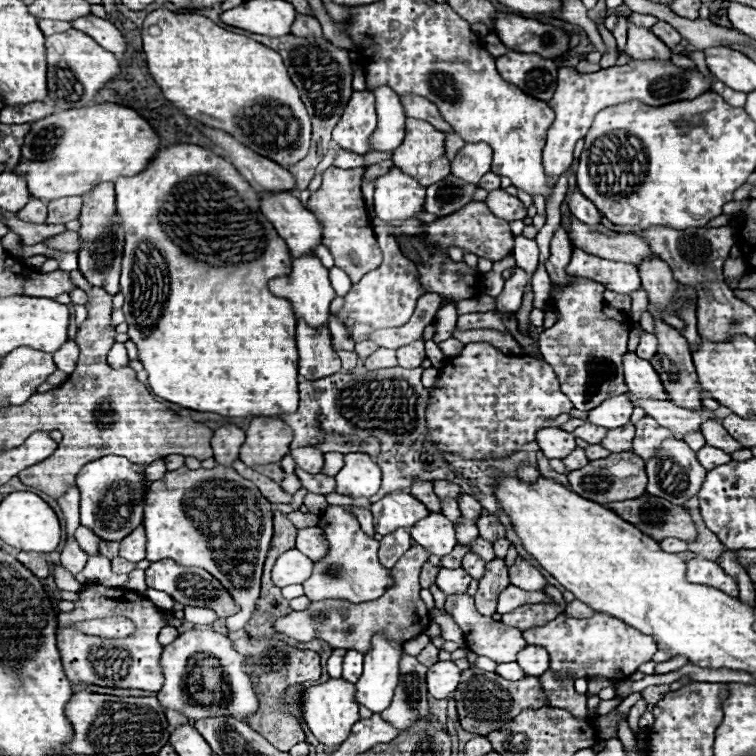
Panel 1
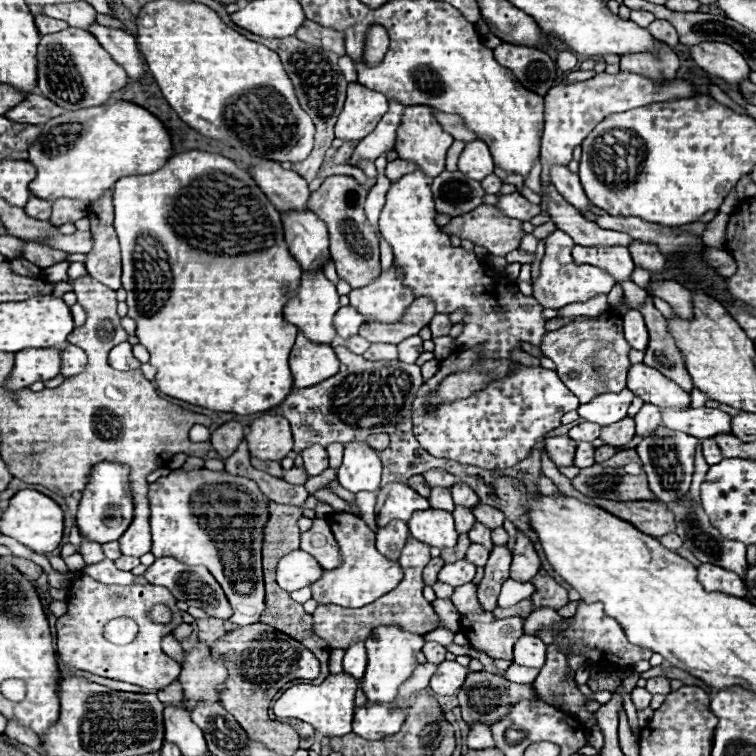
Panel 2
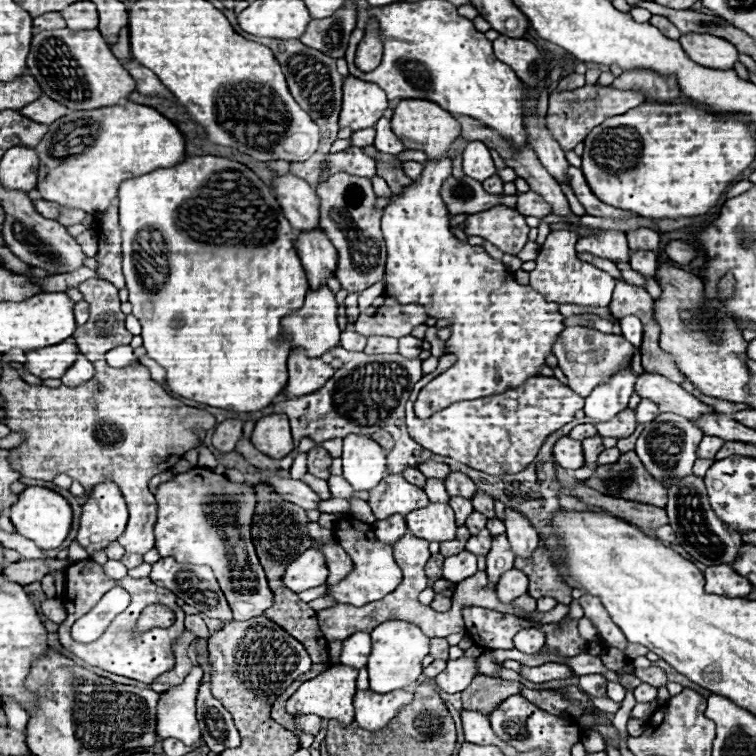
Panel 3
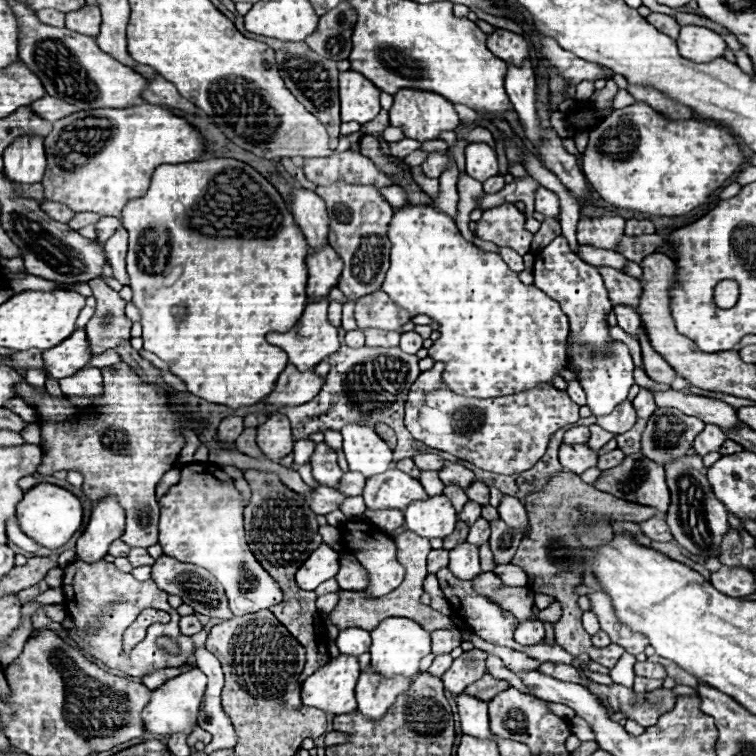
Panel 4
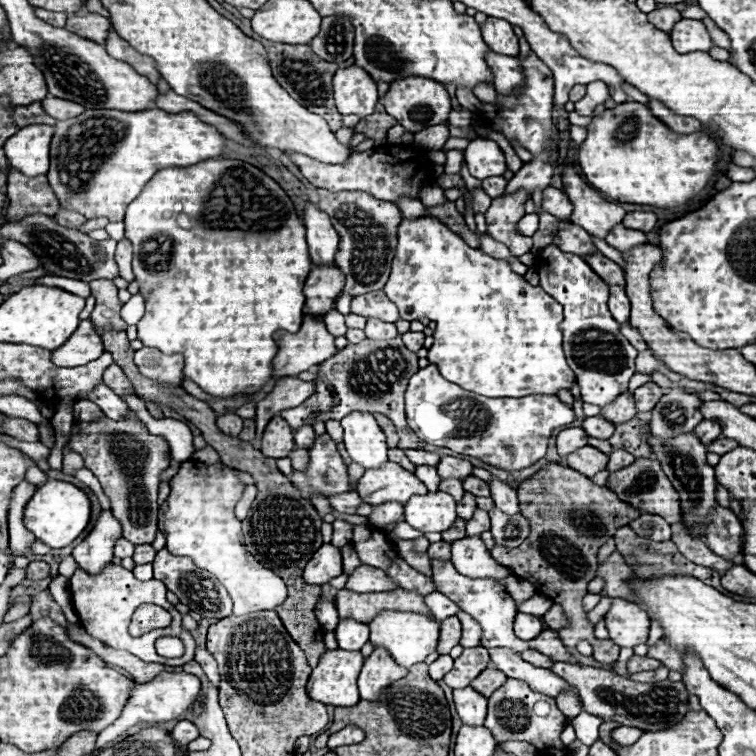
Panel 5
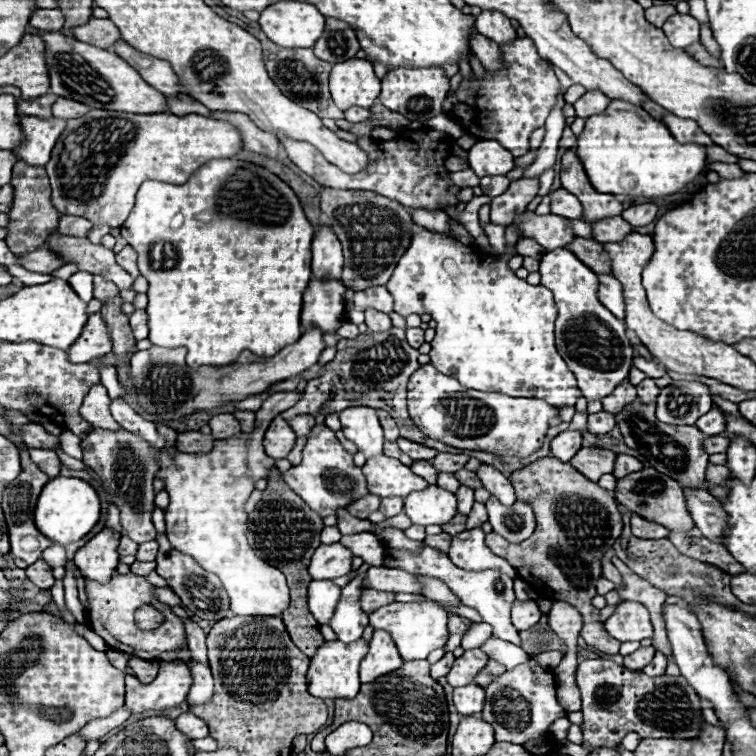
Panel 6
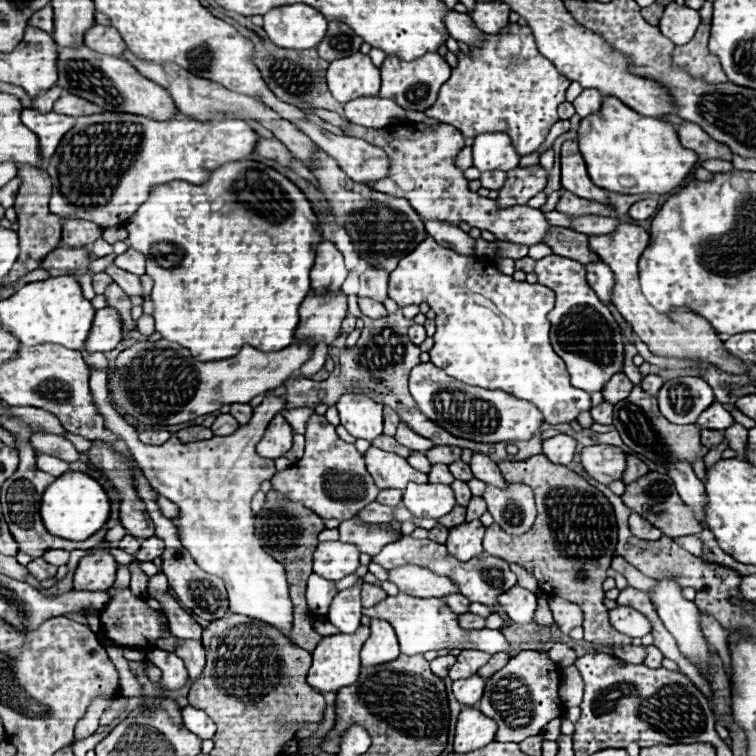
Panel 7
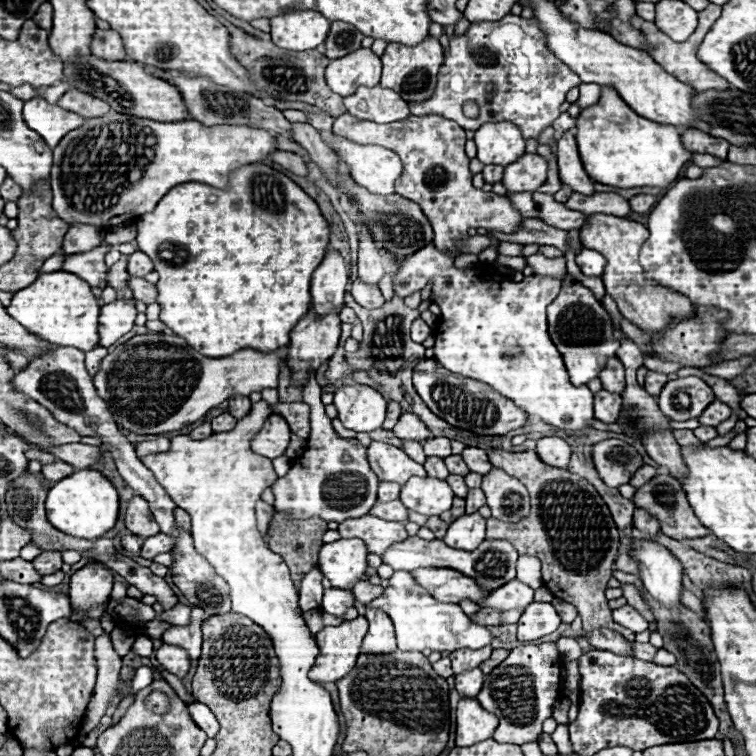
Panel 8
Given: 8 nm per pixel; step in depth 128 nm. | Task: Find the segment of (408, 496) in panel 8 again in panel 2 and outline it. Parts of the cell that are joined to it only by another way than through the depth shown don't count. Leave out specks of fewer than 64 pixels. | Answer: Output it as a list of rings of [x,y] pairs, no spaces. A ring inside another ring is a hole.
[[[426,510],[426,512],[414,512],[414,516],[408,520],[410,534],[416,540],[422,540],[436,548],[454,548],[458,540],[458,532],[454,530],[454,518],[446,510]]]

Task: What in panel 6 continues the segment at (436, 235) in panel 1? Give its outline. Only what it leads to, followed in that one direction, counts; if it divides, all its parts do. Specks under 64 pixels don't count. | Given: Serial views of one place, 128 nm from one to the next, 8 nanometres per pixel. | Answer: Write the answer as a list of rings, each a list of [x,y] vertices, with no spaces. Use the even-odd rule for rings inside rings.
[[[530,178],[514,180],[502,196],[492,198],[492,202],[490,202],[492,224],[508,226],[514,220],[514,216],[518,216],[520,212],[526,210],[528,202],[538,194],[538,190],[540,190],[540,180],[538,178],[534,178],[534,180],[530,180]],[[522,240],[522,242],[516,242],[516,248],[522,256],[530,256],[530,258],[536,258],[536,256],[542,256],[544,254],[544,247],[536,242],[528,242],[528,240]]]

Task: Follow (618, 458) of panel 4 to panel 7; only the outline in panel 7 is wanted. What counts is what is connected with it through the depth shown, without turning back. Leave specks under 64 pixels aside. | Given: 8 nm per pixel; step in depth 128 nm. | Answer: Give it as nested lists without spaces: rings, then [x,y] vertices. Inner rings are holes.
[[[628,456],[628,460],[626,460],[626,470],[624,470],[622,480],[624,480],[626,484],[632,484],[634,480],[638,480],[640,476],[646,476],[648,472],[650,472],[648,466],[646,466],[640,458],[636,458],[636,456]]]

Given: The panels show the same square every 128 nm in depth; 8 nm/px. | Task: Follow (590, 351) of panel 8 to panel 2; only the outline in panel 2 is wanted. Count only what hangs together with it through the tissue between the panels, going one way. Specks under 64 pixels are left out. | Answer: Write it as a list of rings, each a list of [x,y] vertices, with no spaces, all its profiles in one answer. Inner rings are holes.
[[[556,230],[546,238],[546,254],[540,262],[540,276],[532,280],[534,298],[544,308],[560,308],[560,304],[572,302],[588,302],[600,294],[608,296],[610,290],[616,286],[616,280],[608,272],[602,272],[602,268],[594,268],[590,264],[574,264],[572,246],[574,240],[562,230]],[[624,388],[622,392],[606,392],[586,404],[582,404],[578,408],[578,414],[588,422],[608,426],[626,416],[632,398],[634,398],[634,394],[628,388]]]

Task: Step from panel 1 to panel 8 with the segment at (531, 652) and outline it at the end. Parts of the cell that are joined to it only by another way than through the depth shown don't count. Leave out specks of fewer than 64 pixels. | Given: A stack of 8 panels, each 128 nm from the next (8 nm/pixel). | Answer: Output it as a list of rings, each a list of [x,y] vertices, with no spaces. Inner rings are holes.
[[[514,578],[510,580],[510,584],[496,588],[486,600],[486,606],[498,608],[498,610],[510,610],[516,606],[528,606],[532,602],[532,596],[534,596],[534,590]]]

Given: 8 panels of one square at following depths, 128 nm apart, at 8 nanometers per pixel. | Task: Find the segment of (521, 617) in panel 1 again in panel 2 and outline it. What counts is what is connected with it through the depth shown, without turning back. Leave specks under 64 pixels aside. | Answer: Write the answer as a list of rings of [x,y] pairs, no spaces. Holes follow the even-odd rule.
[[[544,568],[538,570],[538,576],[534,576],[532,584],[536,588],[534,596],[532,596],[532,604],[536,608],[538,606],[550,606],[550,608],[558,610],[564,604],[568,604],[568,590],[562,588],[554,578],[550,578]]]

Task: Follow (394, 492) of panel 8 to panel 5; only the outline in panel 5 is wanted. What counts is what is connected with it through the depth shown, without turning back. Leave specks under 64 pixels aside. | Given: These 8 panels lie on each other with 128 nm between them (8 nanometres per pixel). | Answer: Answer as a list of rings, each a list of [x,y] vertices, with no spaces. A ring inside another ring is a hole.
[[[378,504],[378,508],[372,508],[372,514],[368,516],[368,522],[376,528],[384,528],[390,522],[400,522],[404,512],[402,504]]]

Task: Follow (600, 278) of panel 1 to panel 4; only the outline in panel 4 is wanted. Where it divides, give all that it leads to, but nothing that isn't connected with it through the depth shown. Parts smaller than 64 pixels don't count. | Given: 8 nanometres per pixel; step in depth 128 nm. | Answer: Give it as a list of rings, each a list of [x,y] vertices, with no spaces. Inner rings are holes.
[[[602,214],[602,216],[580,216],[578,222],[578,242],[590,244],[596,248],[612,250],[620,236],[624,234],[624,218],[618,214]]]

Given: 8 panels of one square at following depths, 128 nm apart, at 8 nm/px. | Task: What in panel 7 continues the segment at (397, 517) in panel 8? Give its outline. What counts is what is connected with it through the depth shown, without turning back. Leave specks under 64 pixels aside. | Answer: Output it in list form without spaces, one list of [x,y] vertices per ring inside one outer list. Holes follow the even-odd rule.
[[[372,502],[372,504],[368,504],[364,510],[358,512],[358,518],[364,520],[364,522],[376,522],[376,524],[392,522],[392,520],[394,520],[394,510],[396,510],[396,508],[386,508],[384,504]]]

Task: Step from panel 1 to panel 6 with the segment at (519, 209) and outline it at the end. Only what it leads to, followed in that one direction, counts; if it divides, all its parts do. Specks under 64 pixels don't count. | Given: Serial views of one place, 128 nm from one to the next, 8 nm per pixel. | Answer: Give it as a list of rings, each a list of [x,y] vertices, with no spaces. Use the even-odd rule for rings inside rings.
[[[554,190],[550,192],[550,200],[552,200],[552,212],[564,218],[580,218],[582,216],[582,204],[580,200],[566,192],[566,190]]]

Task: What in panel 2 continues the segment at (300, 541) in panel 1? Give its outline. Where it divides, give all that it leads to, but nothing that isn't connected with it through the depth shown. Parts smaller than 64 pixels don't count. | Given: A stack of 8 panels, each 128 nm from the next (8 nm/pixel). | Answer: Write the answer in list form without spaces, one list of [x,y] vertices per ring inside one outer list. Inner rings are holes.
[[[316,518],[314,526],[308,532],[302,532],[300,548],[312,554],[324,570],[334,570],[338,564],[342,564],[342,554],[338,552],[338,544],[326,518]]]

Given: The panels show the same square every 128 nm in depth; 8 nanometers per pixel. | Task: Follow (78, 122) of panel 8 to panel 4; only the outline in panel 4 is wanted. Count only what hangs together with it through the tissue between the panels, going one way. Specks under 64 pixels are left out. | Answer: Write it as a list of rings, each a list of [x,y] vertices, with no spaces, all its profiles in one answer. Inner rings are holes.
[[[22,136],[22,140],[14,140],[10,148],[4,152],[4,172],[12,182],[34,184],[40,182],[46,170],[46,156],[44,156],[44,138],[42,136]]]

